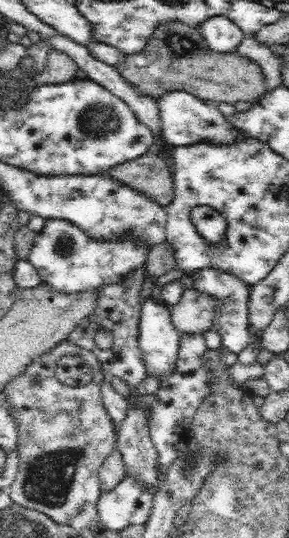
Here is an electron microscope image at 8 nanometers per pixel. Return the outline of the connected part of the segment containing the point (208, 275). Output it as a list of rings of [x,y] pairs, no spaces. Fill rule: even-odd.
[[[210,267],[196,270],[191,277],[194,288],[211,295],[217,301],[213,328],[221,335],[220,345],[238,355],[242,349],[245,349],[251,343],[251,335],[248,330],[248,299],[252,285],[242,282],[242,279],[237,278],[236,275]]]

